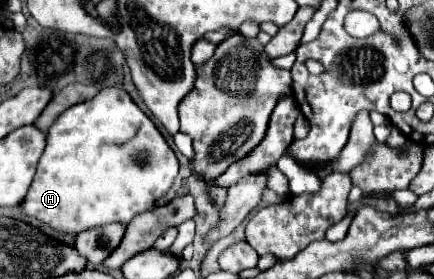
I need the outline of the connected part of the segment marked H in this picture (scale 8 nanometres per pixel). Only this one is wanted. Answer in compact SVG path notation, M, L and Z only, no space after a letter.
M106 87L94 99L72 105L72 109L66 109L56 119L48 131L46 149L38 161L34 181L20 203L20 211L66 235L78 235L86 229L110 223L130 225L132 217L156 207L158 197L162 199L168 193L176 175L178 159L156 125L140 111L124 89Z

